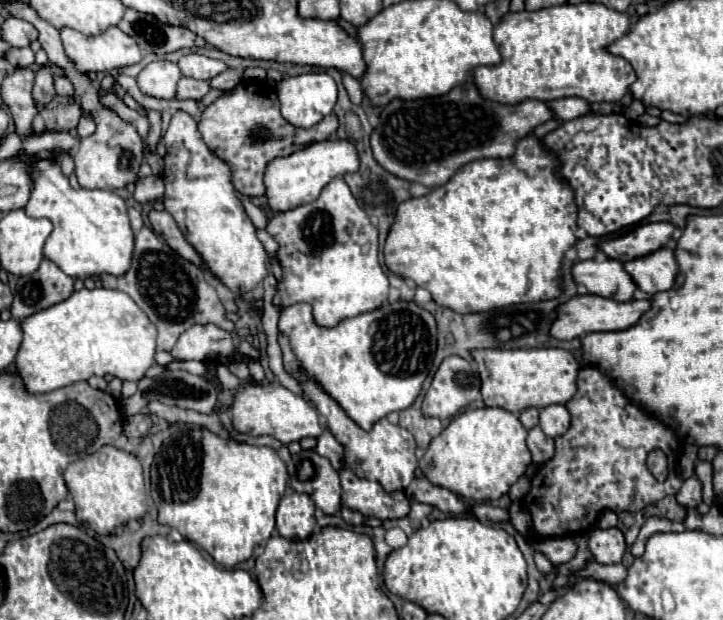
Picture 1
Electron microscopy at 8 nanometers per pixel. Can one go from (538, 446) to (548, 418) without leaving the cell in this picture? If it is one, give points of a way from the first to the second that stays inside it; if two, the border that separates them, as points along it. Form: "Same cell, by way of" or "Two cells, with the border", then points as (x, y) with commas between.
Two cells, with the border (539, 425), (541, 427), (541, 430), (545, 432), (547, 436), (550, 436), (554, 439)

